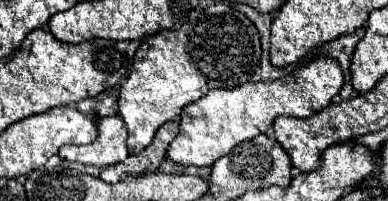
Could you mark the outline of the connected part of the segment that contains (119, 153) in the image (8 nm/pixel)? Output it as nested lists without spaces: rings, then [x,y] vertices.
[[[108,116],[98,122],[98,138],[88,146],[62,146],[58,156],[68,162],[112,166],[128,156],[126,150],[126,126],[120,116]]]

